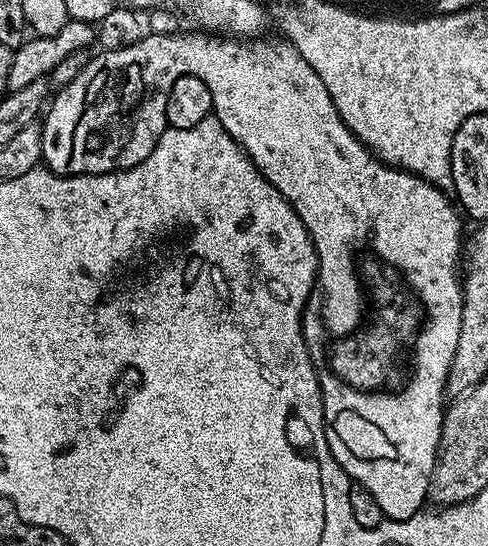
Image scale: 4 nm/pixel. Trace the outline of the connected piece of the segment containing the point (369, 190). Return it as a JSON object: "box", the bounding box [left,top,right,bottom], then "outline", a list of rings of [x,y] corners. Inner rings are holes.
{"box":[41,30,464,522],"outline":[[[202,30],[193,31],[158,32],[155,36],[146,34],[134,45],[125,46],[123,49],[102,50],[98,52],[99,56],[91,55],[87,64],[76,74],[75,80],[68,82],[66,88],[58,90],[45,109],[44,119],[41,121],[42,164],[58,176],[95,176],[105,172],[123,172],[126,168],[144,162],[148,151],[146,100],[152,99],[153,96],[166,97],[172,90],[172,82],[176,82],[176,78],[181,76],[200,78],[212,94],[214,107],[212,114],[220,122],[220,126],[224,126],[229,136],[247,152],[250,161],[260,170],[262,177],[294,207],[300,222],[304,222],[314,243],[314,249],[318,255],[318,279],[314,289],[310,292],[310,297],[306,299],[306,308],[302,312],[302,337],[314,371],[318,373],[318,385],[322,391],[322,424],[326,427],[326,441],[330,447],[330,455],[336,458],[336,462],[345,470],[353,483],[364,486],[364,490],[368,490],[368,494],[372,494],[372,498],[380,502],[383,517],[394,522],[409,521],[412,514],[423,511],[428,500],[426,491],[438,457],[444,405],[448,400],[446,379],[450,373],[452,358],[456,354],[456,342],[460,342],[463,281],[460,275],[460,261],[464,256],[463,217],[455,201],[443,189],[402,168],[393,168],[391,164],[378,159],[366,145],[361,144],[340,118],[332,102],[332,94],[328,94],[324,82],[320,82],[320,74],[316,74],[316,70],[312,70],[312,66],[308,66],[308,62],[304,62],[304,58],[300,58],[298,51],[285,39],[227,38],[222,34],[207,34]]]}

